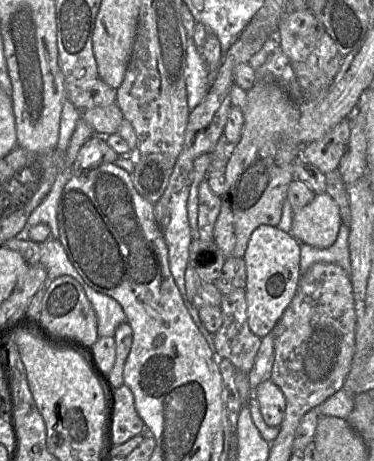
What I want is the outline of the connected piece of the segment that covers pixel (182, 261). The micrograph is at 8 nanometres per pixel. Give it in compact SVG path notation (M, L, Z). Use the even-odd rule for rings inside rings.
M190 186L174 193L169 201L170 222L163 230L168 246L170 270L195 325L215 353L213 334L211 334L199 317L198 309L189 301L185 287L185 271L189 264L189 245L192 230L189 224L187 201Z

